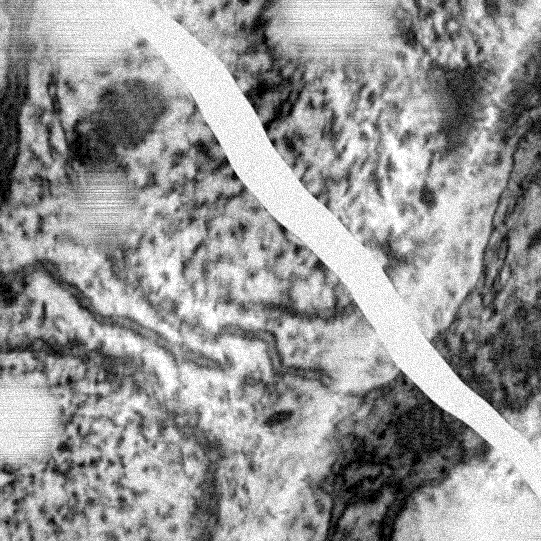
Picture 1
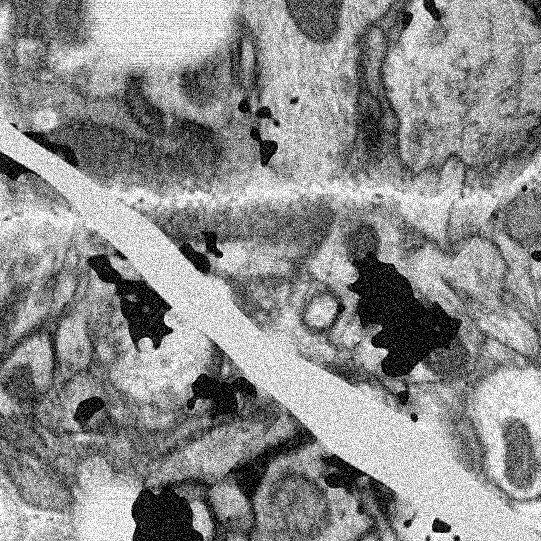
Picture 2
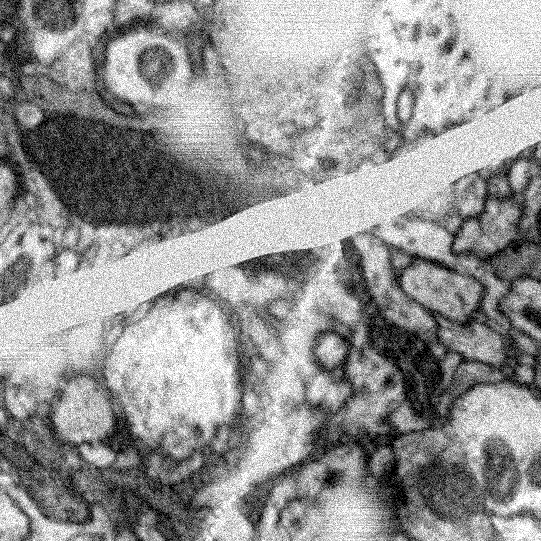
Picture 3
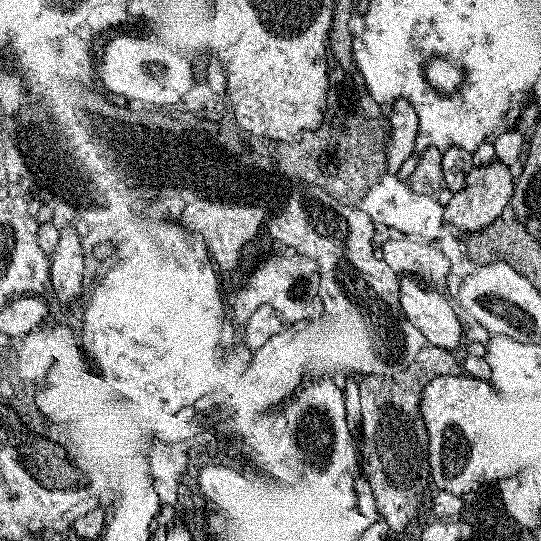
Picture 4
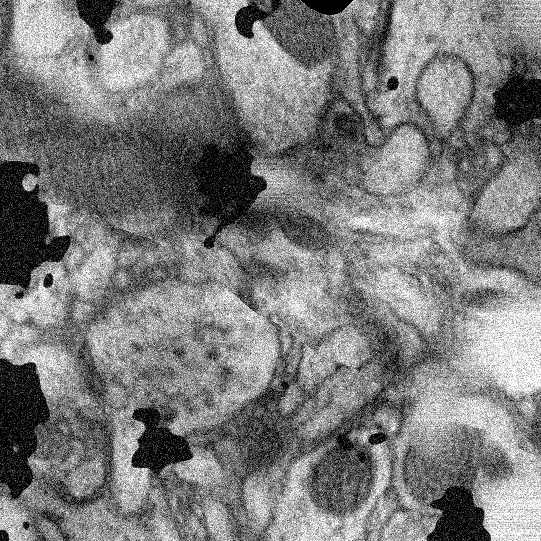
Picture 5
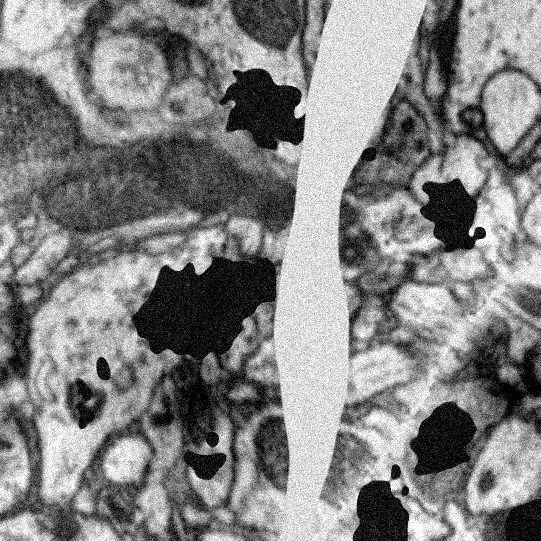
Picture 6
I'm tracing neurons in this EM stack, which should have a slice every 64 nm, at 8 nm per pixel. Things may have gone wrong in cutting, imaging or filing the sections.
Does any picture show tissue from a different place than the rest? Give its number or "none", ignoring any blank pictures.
1

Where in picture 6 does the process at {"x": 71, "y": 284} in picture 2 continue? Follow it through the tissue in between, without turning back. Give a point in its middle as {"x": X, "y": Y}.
{"x": 21, "y": 254}

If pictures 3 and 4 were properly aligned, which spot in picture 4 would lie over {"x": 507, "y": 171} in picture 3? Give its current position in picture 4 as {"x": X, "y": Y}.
{"x": 494, "y": 149}

